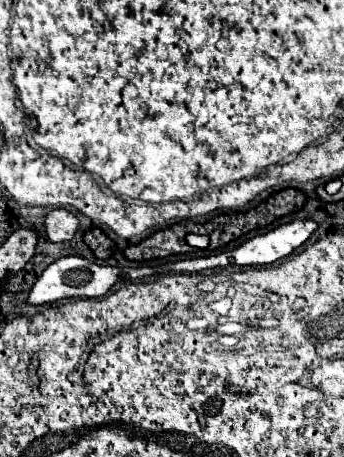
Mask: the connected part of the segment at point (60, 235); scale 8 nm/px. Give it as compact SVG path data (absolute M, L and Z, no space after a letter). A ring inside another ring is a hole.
M57 208L47 214L43 226L45 226L45 234L51 242L67 242L75 236L79 220L71 212Z

